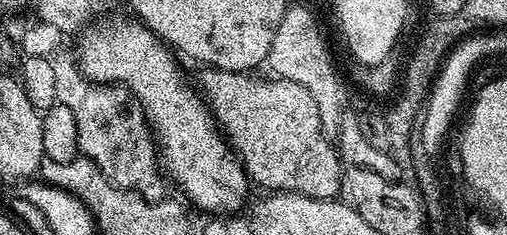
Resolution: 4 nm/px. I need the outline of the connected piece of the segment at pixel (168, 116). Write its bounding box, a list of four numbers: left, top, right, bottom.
[76,20,248,216]

